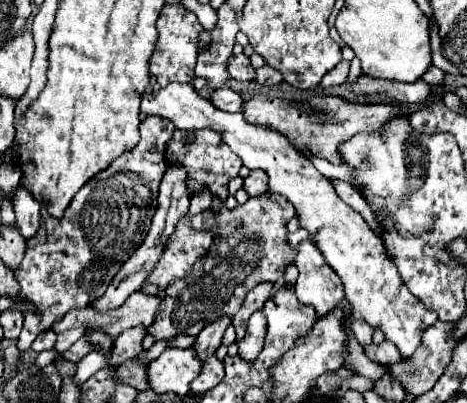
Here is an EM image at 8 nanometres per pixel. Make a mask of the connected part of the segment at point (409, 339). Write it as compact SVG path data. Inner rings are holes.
M179 82L169 84L159 92L143 94L141 112L163 116L171 120L175 128L183 130L211 128L219 132L223 142L243 160L243 166L247 166L249 170L267 172L269 190L279 192L295 206L299 226L309 232L325 262L341 278L345 286L345 296L353 306L353 318L361 318L373 328L383 330L385 338L399 348L403 358L409 358L421 346L421 334L427 326L437 322L435 312L423 308L423 304L419 304L419 300L415 300L415 296L407 292L403 284L399 284L399 272L395 272L395 266L387 260L381 238L377 234L373 236L373 230L361 218L361 214L347 206L335 194L329 178L321 176L283 134L267 126L249 124L243 120L241 114L223 112L215 108L207 98L197 94L191 84Z

